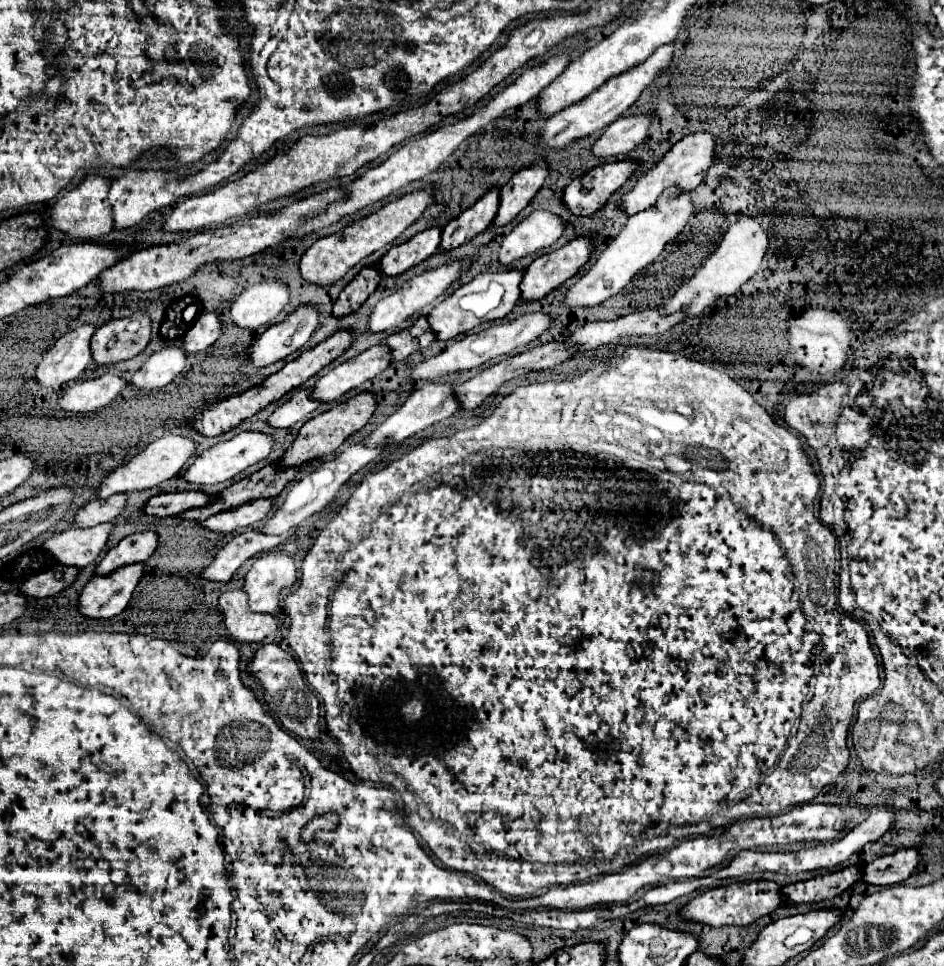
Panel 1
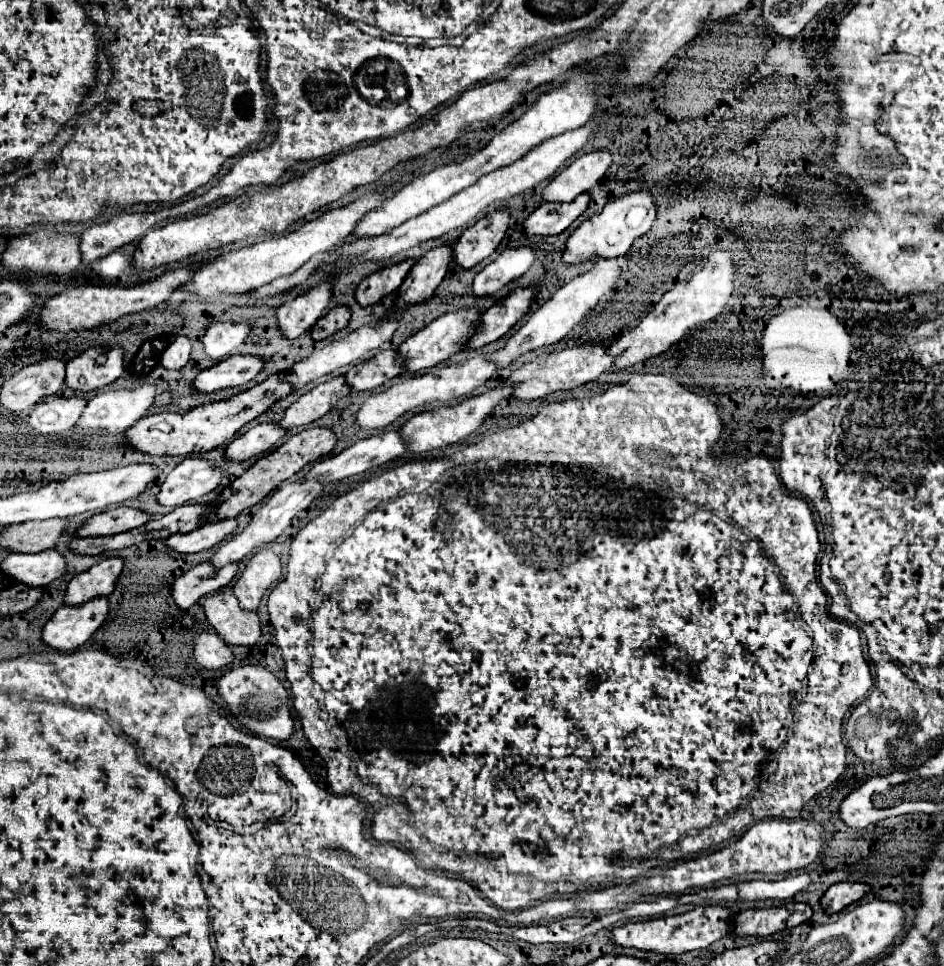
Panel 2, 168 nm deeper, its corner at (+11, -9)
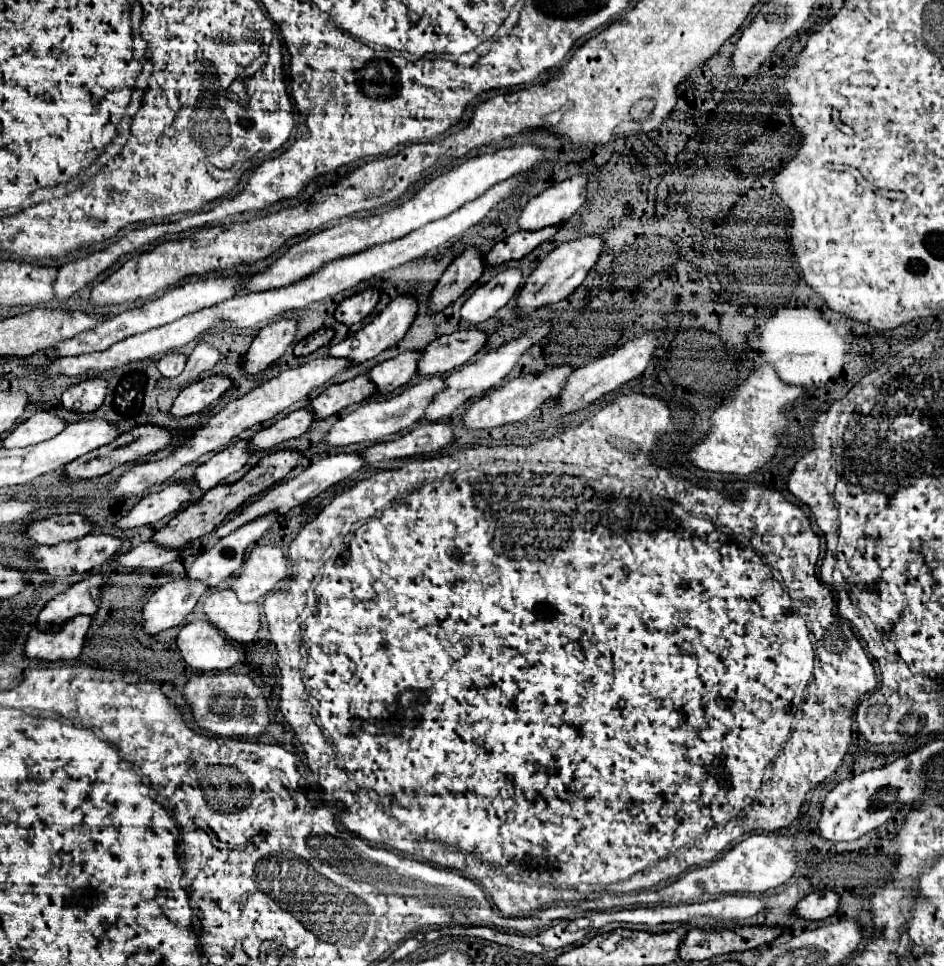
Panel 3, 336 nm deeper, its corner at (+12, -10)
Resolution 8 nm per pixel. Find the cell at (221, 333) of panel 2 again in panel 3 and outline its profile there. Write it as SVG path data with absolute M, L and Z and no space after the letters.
M198 342L194 352L188 356L184 372L176 380L174 378L166 380L166 386L176 386L176 384L184 384L188 380L200 378L204 372L212 370L220 358L222 358L222 352L216 346L212 346L208 342Z

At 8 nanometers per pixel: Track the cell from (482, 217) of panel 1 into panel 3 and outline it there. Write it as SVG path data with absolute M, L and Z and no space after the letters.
M400 294L398 298L390 300L390 304L388 304L380 314L376 314L372 322L368 322L364 328L360 328L360 330L354 332L352 336L348 336L344 342L332 346L328 354L352 358L354 364L360 364L360 362L366 362L366 360L378 356L382 350L386 350L386 348L390 348L390 346L396 346L396 342L402 340L402 336L408 332L410 324L412 324L414 318L416 318L418 306L420 306L420 302L418 302L418 298L414 298L414 294Z

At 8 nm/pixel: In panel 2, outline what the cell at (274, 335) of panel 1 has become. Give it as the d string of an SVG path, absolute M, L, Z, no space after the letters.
M235 355L201 371L193 381L193 389L199 393L215 393L221 389L239 387L247 381L253 381L261 369L261 359L249 355Z

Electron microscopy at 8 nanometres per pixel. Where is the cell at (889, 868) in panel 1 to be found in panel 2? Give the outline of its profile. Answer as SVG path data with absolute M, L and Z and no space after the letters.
M835 883L821 897L821 907L827 915L839 913L847 905L859 901L867 891L869 891L869 887L863 885L863 883Z

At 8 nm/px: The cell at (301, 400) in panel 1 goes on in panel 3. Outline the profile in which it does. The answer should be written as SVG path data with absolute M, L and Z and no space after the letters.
M238 440L232 446L216 452L208 462L198 466L196 470L196 482L202 490L210 490L222 480L226 480L230 474L242 470L246 462L254 456L254 452L248 448L250 440Z

